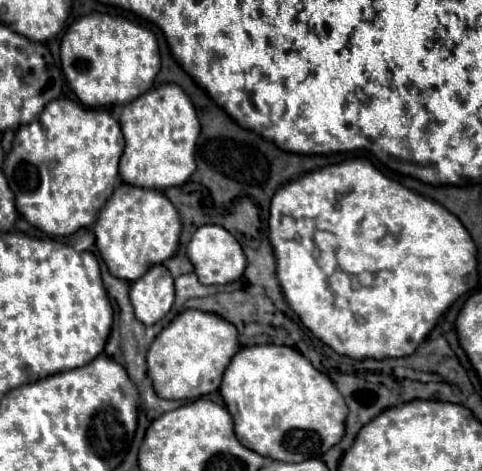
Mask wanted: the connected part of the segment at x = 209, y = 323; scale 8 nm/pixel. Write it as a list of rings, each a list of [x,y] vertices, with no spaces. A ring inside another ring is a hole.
[[[186,309],[152,341],[148,351],[148,377],[160,397],[192,401],[218,391],[224,369],[238,349],[238,333],[232,323],[216,313]]]

